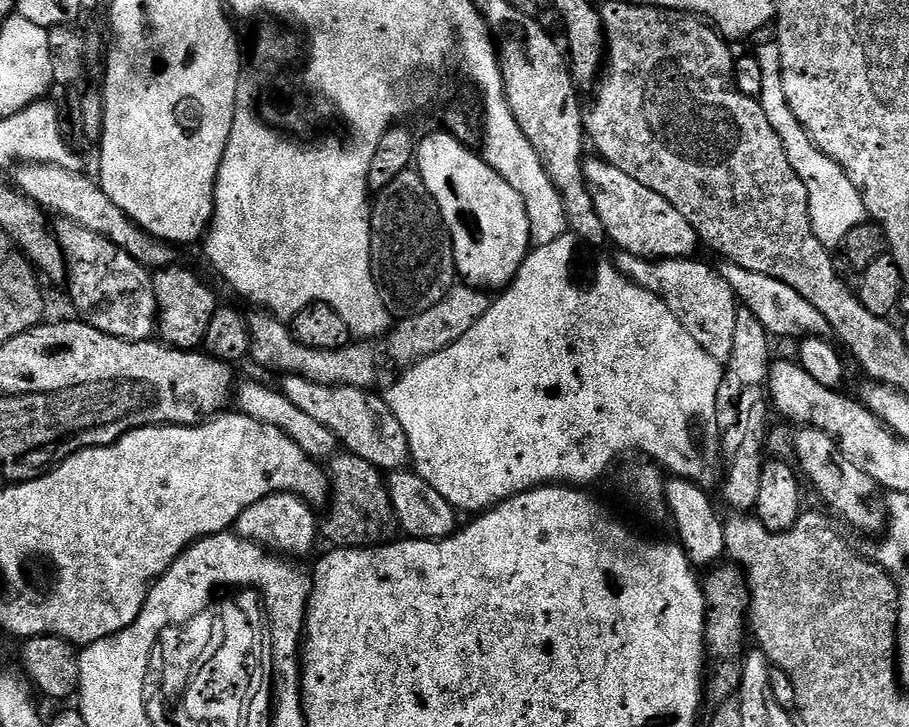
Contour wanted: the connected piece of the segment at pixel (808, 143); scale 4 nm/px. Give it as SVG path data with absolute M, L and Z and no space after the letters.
M769 42L769 44L762 45L759 50L756 50L756 57L759 65L762 66L763 72L764 95L762 97L762 103L766 110L766 118L770 118L770 126L774 126L774 130L778 130L778 138L782 138L782 146L786 150L786 158L790 158L790 166L794 166L794 174L798 174L798 178L802 178L802 182L806 186L812 233L818 238L818 242L822 242L828 249L839 249L840 244L846 238L846 234L850 234L850 230L854 230L854 226L865 223L866 218L862 213L860 189L854 186L854 182L850 179L848 173L844 171L844 168L838 166L838 162L831 160L830 157L808 137L808 131L798 122L798 118L794 118L794 114L786 102L786 96L784 95L784 88L782 86L783 72L781 68L781 50L779 44Z

